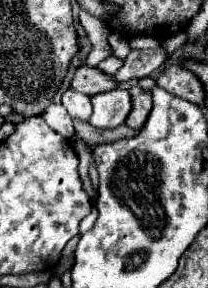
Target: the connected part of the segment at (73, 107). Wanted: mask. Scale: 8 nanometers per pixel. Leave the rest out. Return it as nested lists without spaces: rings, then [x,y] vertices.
[[[67,89],[63,93],[63,107],[67,110],[72,118],[81,121],[88,121],[92,113],[91,99],[87,95],[81,95],[73,89]]]

